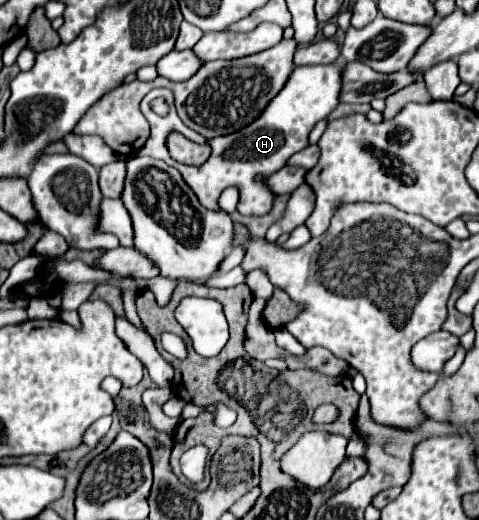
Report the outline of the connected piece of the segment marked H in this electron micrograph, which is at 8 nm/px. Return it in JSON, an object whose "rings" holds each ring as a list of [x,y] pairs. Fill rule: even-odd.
{"rings":[[[333,62],[329,66],[301,66],[295,68],[291,72],[291,76],[287,78],[285,86],[281,88],[281,92],[273,98],[273,102],[269,102],[269,106],[265,108],[265,112],[261,114],[261,118],[257,118],[257,122],[245,126],[245,130],[239,130],[237,134],[229,134],[229,136],[217,136],[217,138],[203,138],[201,134],[189,130],[181,118],[175,112],[173,106],[173,92],[165,90],[165,88],[157,88],[151,90],[143,102],[141,102],[141,112],[145,114],[145,118],[151,124],[151,136],[145,142],[145,146],[141,148],[141,154],[151,156],[151,158],[159,158],[163,162],[167,162],[169,166],[177,168],[183,176],[183,180],[187,182],[189,188],[193,188],[195,196],[199,198],[199,202],[213,212],[219,212],[219,194],[227,188],[227,186],[239,186],[239,212],[243,216],[265,216],[275,202],[275,194],[271,192],[269,186],[263,186],[261,180],[257,180],[255,176],[263,176],[269,178],[271,174],[275,174],[277,170],[281,170],[287,160],[309,146],[309,132],[313,130],[313,126],[321,120],[327,118],[337,102],[337,94],[341,90],[341,62]],[[155,98],[165,98],[165,102],[169,104],[169,114],[167,116],[159,116],[151,110],[151,100]],[[169,132],[181,132],[185,138],[189,138],[191,142],[197,144],[209,144],[211,146],[211,156],[207,158],[205,164],[201,166],[185,166],[175,162],[167,148],[165,148],[165,136]]]}

